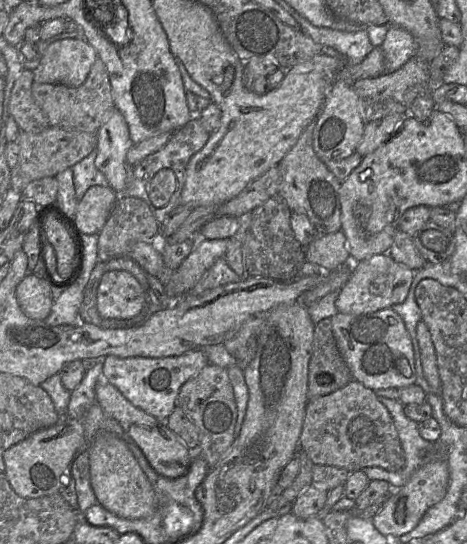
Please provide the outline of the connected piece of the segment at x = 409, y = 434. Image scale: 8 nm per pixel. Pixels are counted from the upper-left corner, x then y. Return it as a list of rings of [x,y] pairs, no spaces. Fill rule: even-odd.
[[[379,396],[379,399],[393,418],[406,462],[399,471],[388,471],[376,466],[362,470],[370,480],[385,480],[396,488],[401,488],[418,468],[438,459],[437,450],[434,442],[430,442],[420,435],[419,423],[405,415],[405,405],[399,400],[383,396]]]

